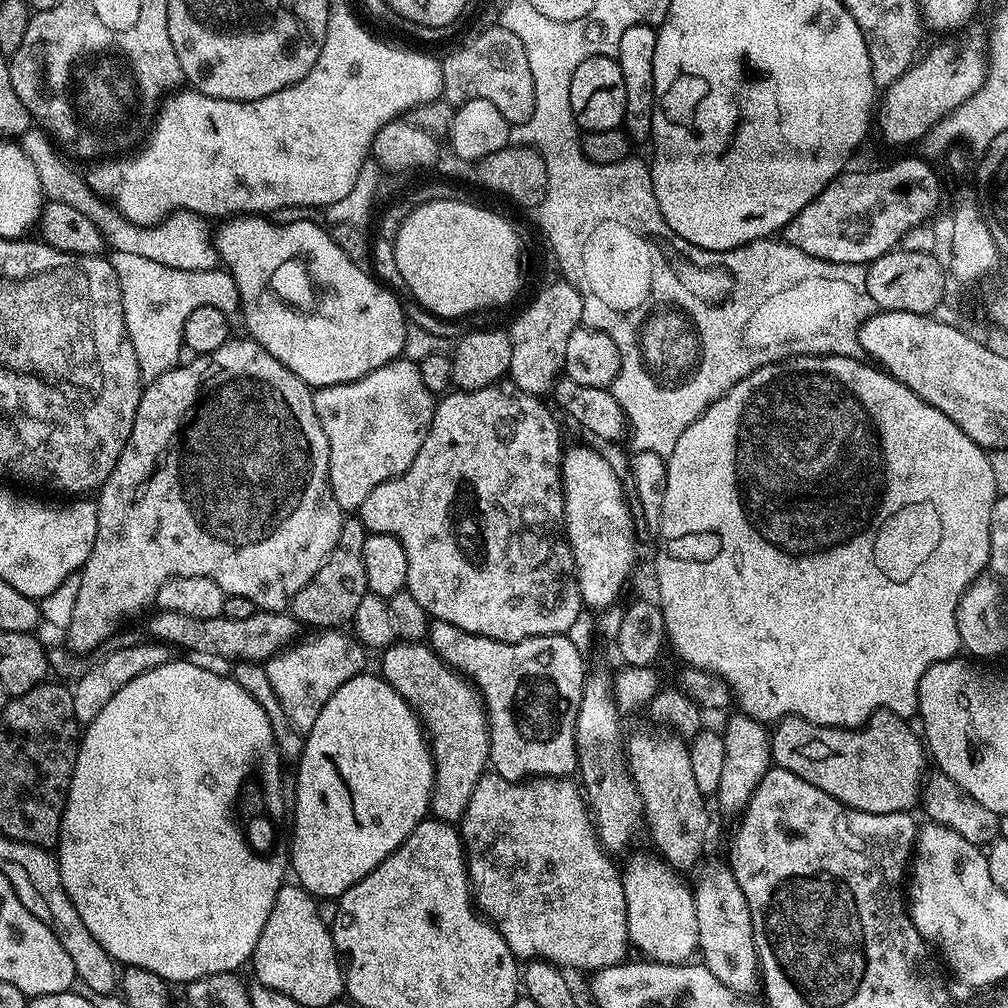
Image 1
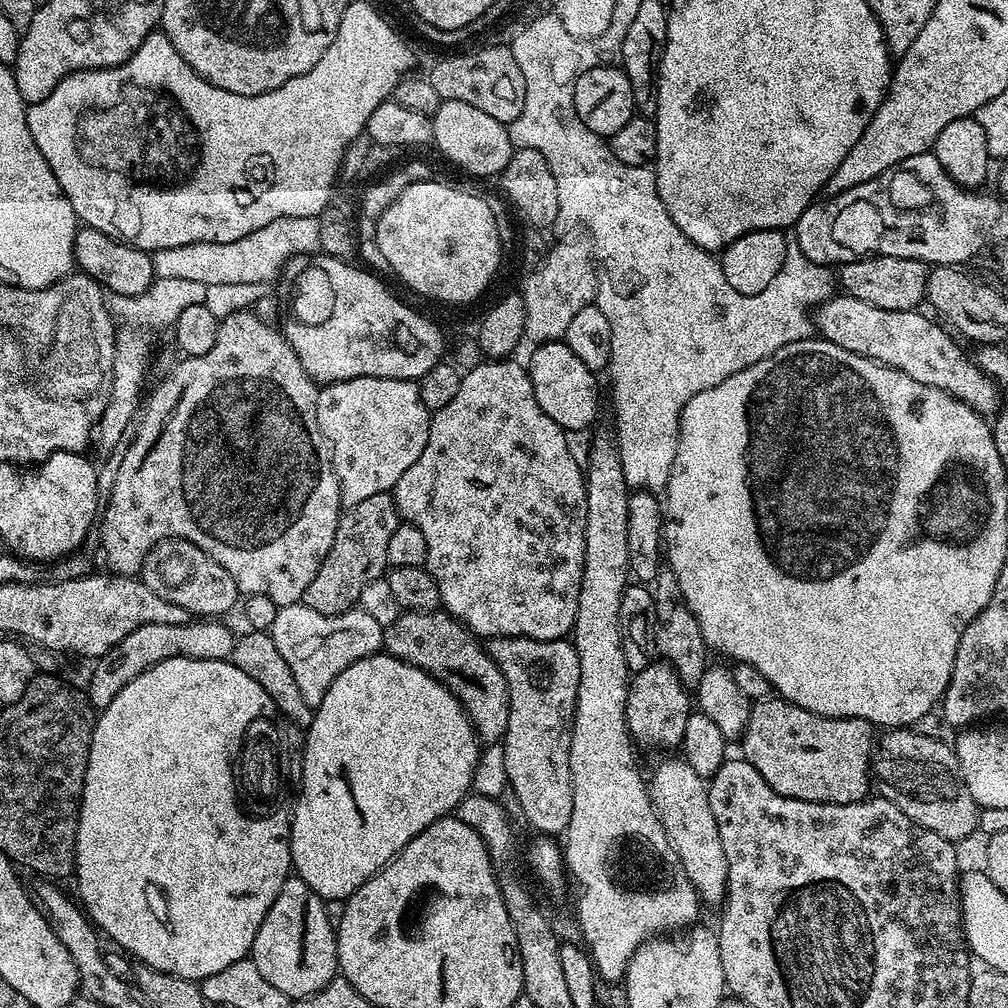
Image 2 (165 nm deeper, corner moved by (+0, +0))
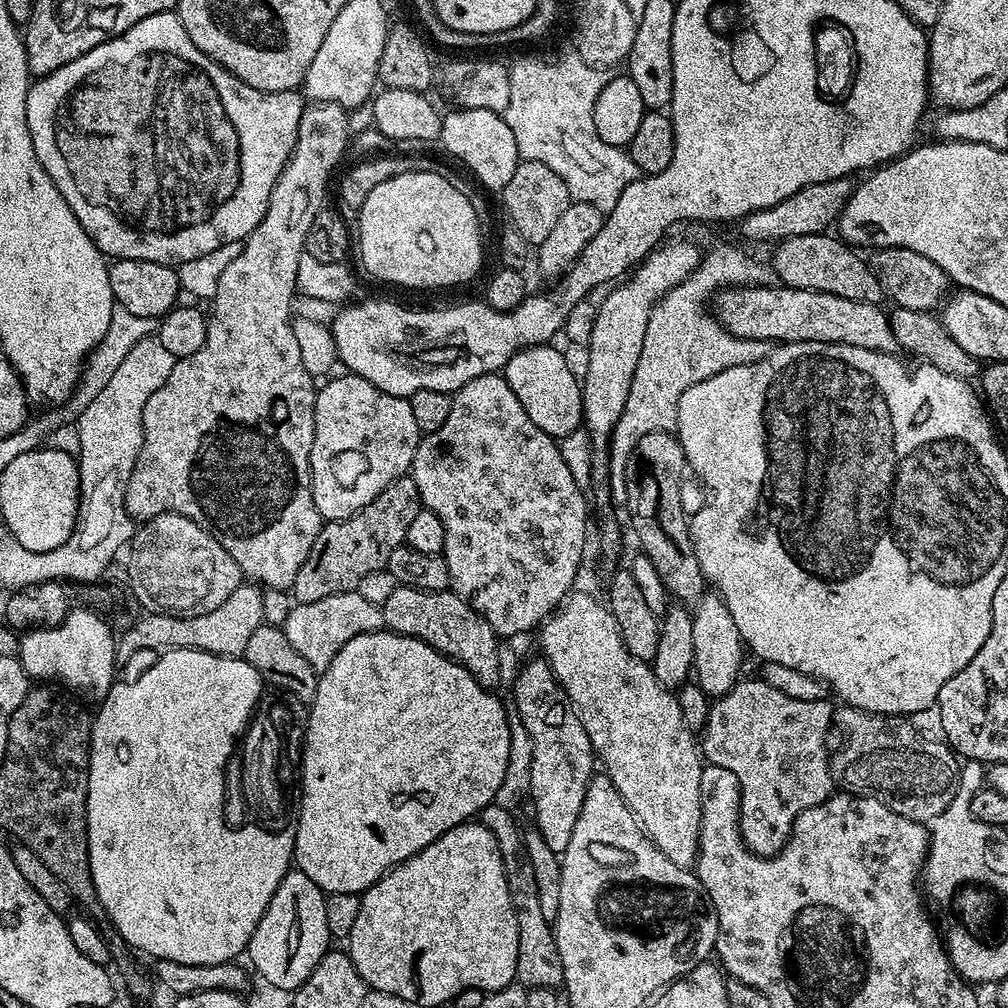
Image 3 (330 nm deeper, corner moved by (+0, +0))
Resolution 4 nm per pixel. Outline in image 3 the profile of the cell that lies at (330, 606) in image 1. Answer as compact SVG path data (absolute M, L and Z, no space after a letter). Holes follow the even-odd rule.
M405 474L390 482L378 498L354 515L345 520L327 521L318 538L314 538L314 546L310 546L306 562L298 566L298 574L290 589L295 603L322 602L322 598L330 598L334 594L355 592L366 574L387 569L390 554L405 543L406 530L410 530L410 522L421 507L418 486L412 475Z

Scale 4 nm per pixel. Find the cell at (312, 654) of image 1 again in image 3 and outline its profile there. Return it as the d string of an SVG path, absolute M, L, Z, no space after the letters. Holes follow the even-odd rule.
M357 590L322 598L322 602L296 604L282 627L294 650L298 650L298 654L302 654L302 658L306 658L312 668L323 670L330 666L330 662L334 662L338 650L342 650L350 638L381 631L384 628L384 614L381 605L366 602L366 598L362 598Z

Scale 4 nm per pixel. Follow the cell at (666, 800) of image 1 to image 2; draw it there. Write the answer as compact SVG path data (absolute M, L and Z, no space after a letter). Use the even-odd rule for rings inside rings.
M650 662L642 670L631 673L628 681L628 697L624 720L628 724L628 734L637 745L645 744L648 748L680 748L686 734L686 718L690 715L690 692L678 678L678 674L669 664Z

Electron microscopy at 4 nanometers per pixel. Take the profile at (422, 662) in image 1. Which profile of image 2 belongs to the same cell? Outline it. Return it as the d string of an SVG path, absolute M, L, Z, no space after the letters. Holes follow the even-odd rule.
M443 610L439 612L401 611L400 616L394 618L394 622L390 622L390 626L384 629L383 651L410 666L418 666L418 670L430 674L435 680L445 684L450 694L458 698L465 714L468 715L469 722L476 730L477 737L485 745L503 741L510 718L510 690L506 686L506 678L482 647L481 641L447 612Z

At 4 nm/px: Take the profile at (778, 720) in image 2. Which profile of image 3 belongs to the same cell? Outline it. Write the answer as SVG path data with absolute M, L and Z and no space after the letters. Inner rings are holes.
M741 678L726 695L711 701L702 729L702 756L714 766L722 766L738 778L740 787L740 833L744 844L756 856L776 856L792 834L796 816L822 802L834 792L829 749L824 749L828 728L833 727L833 705L828 700L802 702L789 698L759 678Z

